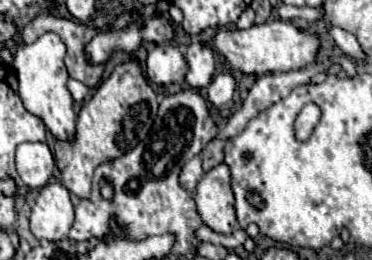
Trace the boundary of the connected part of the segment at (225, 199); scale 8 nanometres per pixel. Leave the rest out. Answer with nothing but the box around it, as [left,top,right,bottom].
[194,163,238,235]

